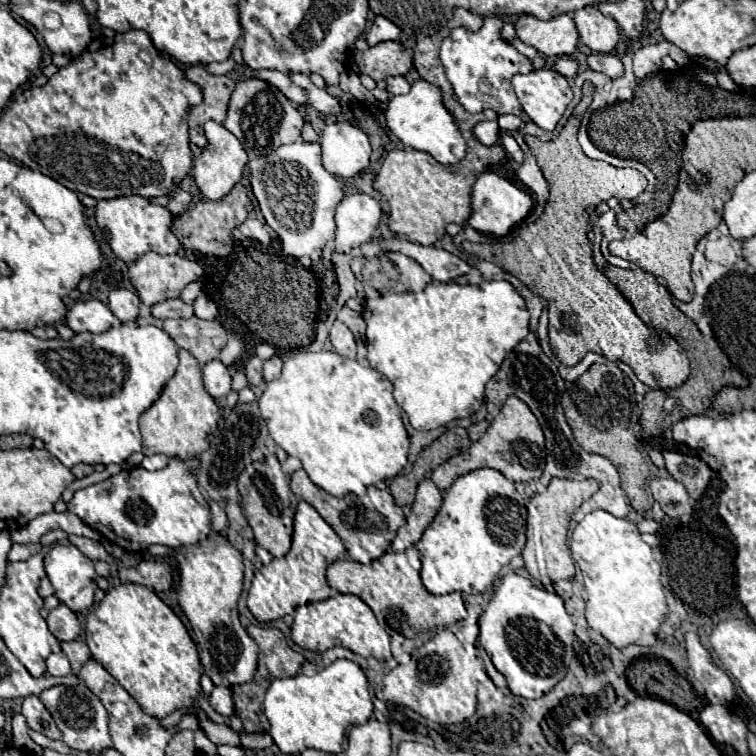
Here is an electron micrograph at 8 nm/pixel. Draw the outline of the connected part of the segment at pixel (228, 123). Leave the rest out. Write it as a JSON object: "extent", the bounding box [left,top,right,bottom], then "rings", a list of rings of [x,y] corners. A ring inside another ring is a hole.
{"extent":[224,77,304,159],"rings":[[[242,77],[236,81],[236,89],[228,103],[228,117],[224,121],[224,127],[240,139],[240,143],[244,145],[250,159],[268,155],[270,151],[274,151],[280,145],[300,141],[302,125],[304,125],[304,117],[284,97],[284,93],[280,93],[280,89],[276,89],[256,77]]]}

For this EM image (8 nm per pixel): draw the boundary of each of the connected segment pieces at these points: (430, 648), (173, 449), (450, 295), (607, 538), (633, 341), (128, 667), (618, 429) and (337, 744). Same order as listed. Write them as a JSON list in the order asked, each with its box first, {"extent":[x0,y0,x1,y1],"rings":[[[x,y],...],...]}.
[{"extent":[375,629,478,725],"rings":[[[448,629],[440,631],[416,651],[408,665],[398,665],[386,673],[382,685],[376,686],[375,696],[383,701],[410,707],[412,711],[440,725],[460,723],[472,717],[476,711],[478,681],[470,671],[464,669],[458,649],[462,649],[462,643],[456,639],[456,635]]]},{"extent":[140,349,220,457],"rings":[[[178,349],[180,365],[176,373],[164,385],[160,397],[140,415],[140,431],[144,439],[144,453],[164,453],[168,457],[198,457],[202,455],[210,441],[210,433],[220,419],[220,411],[216,401],[206,393],[202,385],[202,369],[198,361],[186,351]]]},{"extent":[362,281,530,431],"rings":[[[488,281],[482,285],[430,283],[420,293],[386,293],[380,299],[366,299],[362,317],[368,325],[366,347],[370,367],[392,381],[394,399],[408,413],[410,425],[430,431],[470,417],[482,407],[484,385],[496,375],[508,351],[528,335],[530,313],[508,281]]]},{"extent":[570,511,668,649],"rings":[[[606,511],[588,513],[574,529],[570,537],[570,549],[574,561],[580,565],[586,585],[586,621],[588,625],[604,635],[614,647],[624,649],[626,645],[656,645],[660,625],[668,617],[668,605],[664,597],[664,587],[660,583],[660,565],[652,555],[650,545],[646,545],[636,529],[626,519],[618,519]]]},{"extent":[494,81,690,389],"rings":[[[586,81],[572,119],[556,139],[544,143],[538,137],[524,135],[528,149],[548,181],[550,199],[545,212],[534,223],[522,228],[516,239],[494,245],[494,263],[522,279],[532,293],[548,301],[550,347],[560,363],[576,365],[586,353],[594,351],[610,361],[624,361],[630,365],[636,377],[650,389],[672,389],[682,385],[690,375],[688,355],[666,332],[658,332],[642,323],[624,295],[596,269],[588,245],[586,231],[590,215],[586,209],[596,208],[610,197],[636,199],[646,189],[646,177],[640,171],[618,169],[582,153],[576,133],[580,115],[592,103],[592,93],[594,85]]]},{"extent":[86,583,240,745],"rings":[[[122,583],[110,589],[86,619],[86,643],[92,657],[150,717],[162,719],[174,711],[192,711],[202,723],[200,727],[208,727],[208,739],[214,745],[240,745],[240,735],[232,727],[218,725],[212,719],[206,723],[204,713],[198,709],[196,695],[200,693],[202,665],[196,645],[178,615],[152,589],[136,583]]]},{"extent":[562,363,654,513],"rings":[[[616,363],[592,365],[588,373],[580,375],[576,387],[570,393],[562,395],[562,409],[566,421],[574,433],[576,443],[588,451],[610,459],[620,473],[620,487],[624,489],[630,505],[638,513],[646,513],[654,505],[654,497],[648,489],[650,483],[650,465],[642,459],[638,449],[638,441],[634,437],[634,425],[638,423],[638,407],[632,399],[632,393],[626,385],[624,373],[616,367]]]},{"extent":[264,659,374,755],"rings":[[[338,659],[312,677],[298,673],[294,677],[286,677],[286,679],[274,679],[264,697],[264,711],[266,711],[266,717],[272,727],[270,735],[272,735],[274,743],[278,745],[278,749],[286,755],[298,755],[304,749],[318,749],[318,751],[324,751],[330,755],[342,753],[348,729],[354,725],[366,723],[372,715],[372,709],[374,709],[374,705],[370,701],[366,675],[356,663],[352,663],[348,659]]]}]

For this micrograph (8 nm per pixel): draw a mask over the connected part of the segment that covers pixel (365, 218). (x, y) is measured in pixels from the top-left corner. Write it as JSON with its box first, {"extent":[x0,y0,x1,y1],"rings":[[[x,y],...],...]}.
{"extent":[336,193,382,253],"rings":[[[364,193],[346,195],[336,207],[336,251],[350,253],[352,249],[372,243],[382,217],[380,203]]]}

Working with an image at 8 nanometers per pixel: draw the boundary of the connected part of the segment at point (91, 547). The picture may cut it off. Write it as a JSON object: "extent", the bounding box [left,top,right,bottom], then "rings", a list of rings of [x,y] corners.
{"extent":[70,535,110,561],"rings":[[[70,535],[70,543],[76,545],[86,557],[90,557],[92,561],[110,561],[108,551],[102,547],[102,543],[94,541],[94,539],[86,539],[86,537],[76,537]]]}

